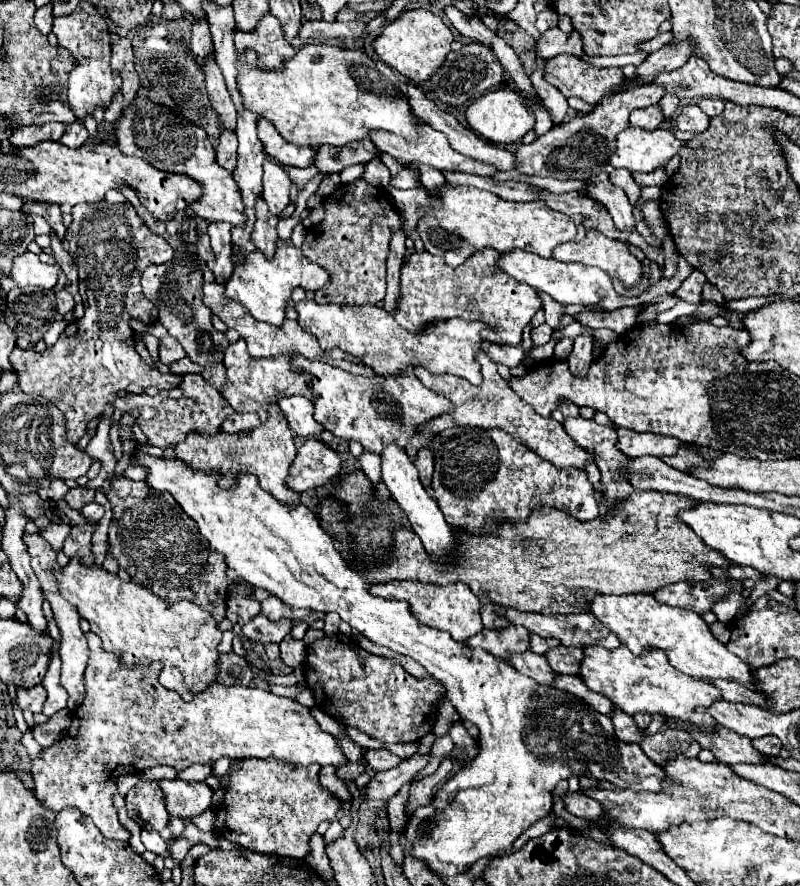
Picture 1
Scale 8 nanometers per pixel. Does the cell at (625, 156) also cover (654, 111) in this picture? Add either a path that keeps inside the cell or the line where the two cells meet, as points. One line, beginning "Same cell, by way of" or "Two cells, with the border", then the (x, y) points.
Two cells, with the border (629, 127), (641, 128), (646, 132), (654, 131), (661, 127)

